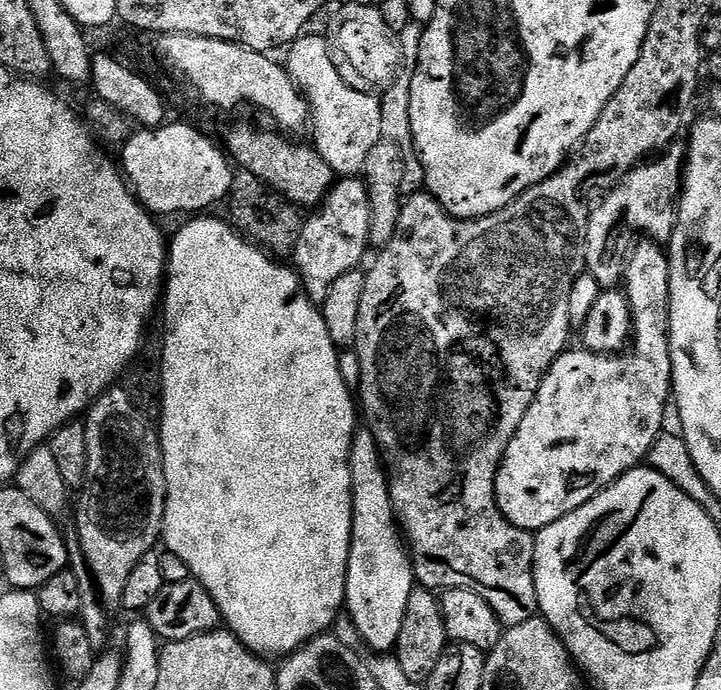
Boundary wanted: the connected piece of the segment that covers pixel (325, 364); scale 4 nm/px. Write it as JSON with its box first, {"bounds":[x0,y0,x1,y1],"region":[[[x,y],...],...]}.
{"bounds":[158,214,358,658],"region":[[[204,214],[189,219],[189,224],[182,225],[180,233],[171,237],[168,250],[166,289],[162,294],[164,324],[168,327],[168,337],[162,343],[164,409],[158,419],[164,473],[168,483],[162,544],[167,551],[182,558],[189,573],[198,583],[206,586],[218,606],[227,631],[261,658],[283,658],[291,656],[314,637],[325,635],[335,625],[346,604],[348,559],[354,527],[350,454],[358,431],[358,404],[353,389],[342,378],[341,353],[330,338],[330,330],[326,330],[324,313],[306,294],[295,267],[288,265],[287,268],[284,265],[287,263],[273,258],[234,230],[227,219],[215,220],[212,216]]]}

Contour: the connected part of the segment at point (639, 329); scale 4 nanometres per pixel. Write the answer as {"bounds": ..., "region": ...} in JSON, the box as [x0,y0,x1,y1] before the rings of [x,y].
{"bounds":[496,242,673,534],"region":[[[655,242],[643,243],[638,245],[637,248],[635,245],[631,249],[622,281],[623,287],[626,289],[628,303],[633,311],[630,347],[623,354],[605,354],[603,352],[590,352],[587,350],[579,350],[580,352],[566,350],[563,352],[552,363],[550,370],[545,374],[544,381],[540,384],[540,389],[530,406],[530,410],[526,410],[526,418],[522,418],[522,426],[518,426],[514,438],[508,444],[508,449],[504,451],[504,459],[501,460],[500,469],[496,475],[496,504],[500,508],[500,513],[509,522],[514,526],[526,529],[527,532],[535,534],[540,529],[558,522],[558,518],[562,518],[566,514],[578,510],[578,506],[590,502],[600,491],[610,487],[622,474],[626,474],[631,468],[637,467],[647,457],[650,446],[654,446],[654,442],[660,436],[661,432],[665,431],[664,411],[670,408],[670,397],[673,395],[672,351],[668,349],[668,311],[670,310],[668,258],[665,249],[661,245]]]}

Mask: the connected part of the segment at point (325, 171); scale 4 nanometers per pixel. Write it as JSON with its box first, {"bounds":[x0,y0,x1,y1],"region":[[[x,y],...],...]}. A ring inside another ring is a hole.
{"bounds":[226,124,334,210],"region":[[[244,124],[241,128],[232,128],[228,132],[228,146],[226,152],[229,157],[237,165],[241,164],[246,171],[249,172],[249,177],[255,178],[259,183],[266,184],[274,191],[279,192],[291,202],[304,210],[312,210],[323,204],[325,196],[332,189],[334,183],[334,173],[332,167],[327,164],[317,154],[315,147],[304,144],[291,144],[287,135],[281,134],[279,131],[267,132],[264,128],[251,128],[250,125]]]}

